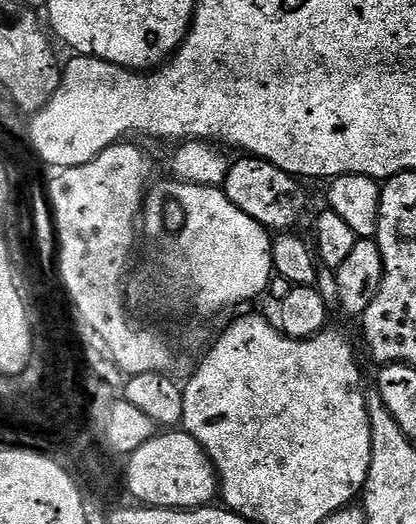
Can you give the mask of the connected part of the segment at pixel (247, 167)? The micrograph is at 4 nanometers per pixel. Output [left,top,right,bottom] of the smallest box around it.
[222,154,304,234]

